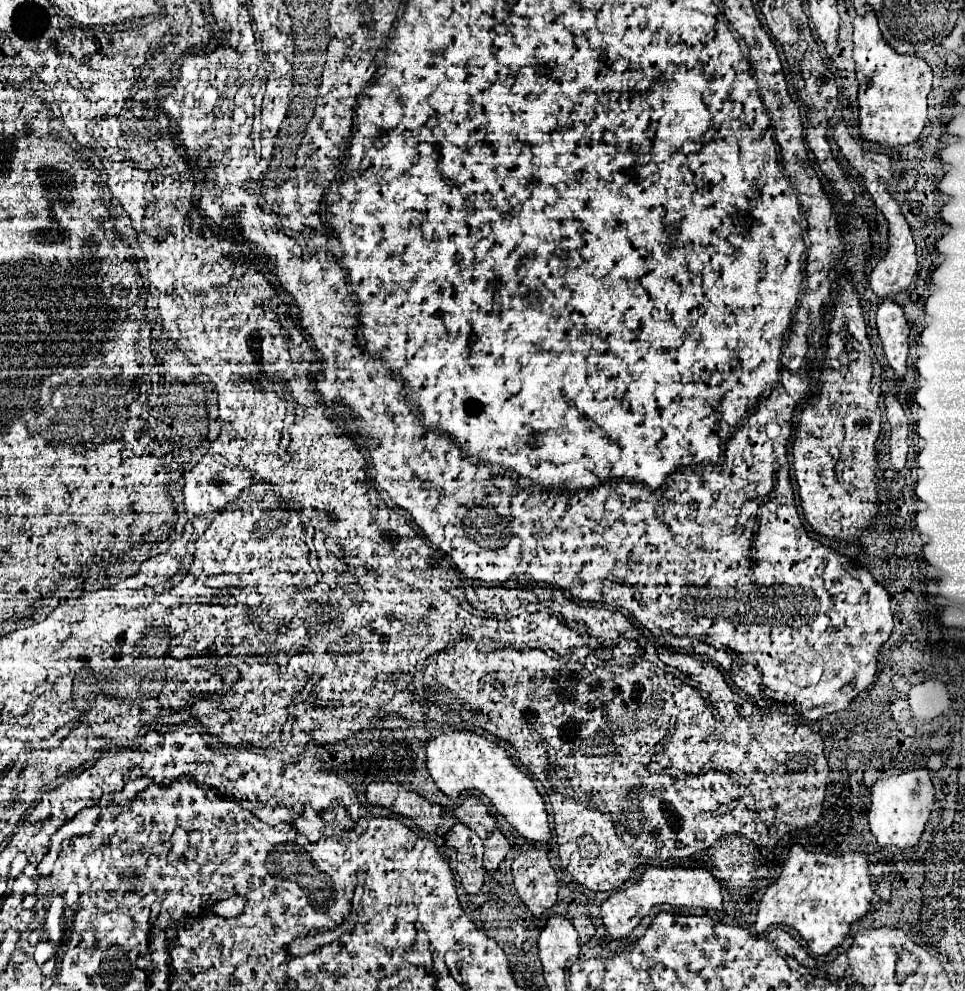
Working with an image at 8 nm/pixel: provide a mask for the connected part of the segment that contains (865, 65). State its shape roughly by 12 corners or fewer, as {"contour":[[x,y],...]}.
{"contour":[[854,20],[862,138],[914,142],[932,70]]}

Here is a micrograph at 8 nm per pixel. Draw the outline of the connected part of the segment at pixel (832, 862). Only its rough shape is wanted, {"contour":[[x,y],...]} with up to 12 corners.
{"contour":[[790,848],[754,930],[828,954],[872,900],[862,852]]}

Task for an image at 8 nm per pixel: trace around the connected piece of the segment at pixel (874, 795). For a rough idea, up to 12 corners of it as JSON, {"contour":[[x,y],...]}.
{"contour":[[928,770],[870,788],[880,846],[914,846],[932,812]]}

